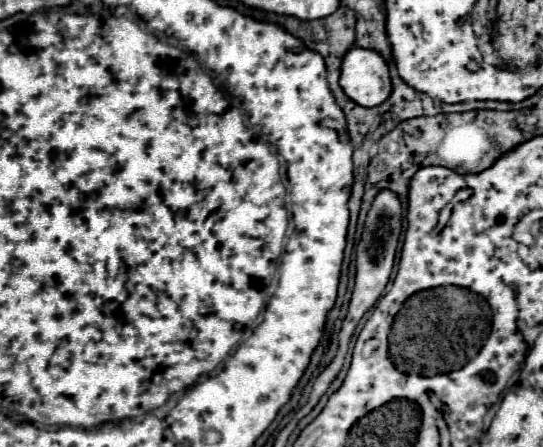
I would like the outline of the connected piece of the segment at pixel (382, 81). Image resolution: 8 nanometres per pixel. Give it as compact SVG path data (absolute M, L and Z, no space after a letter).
M352 47L342 59L340 87L362 107L376 107L384 103L392 91L392 85L388 67L380 53Z

